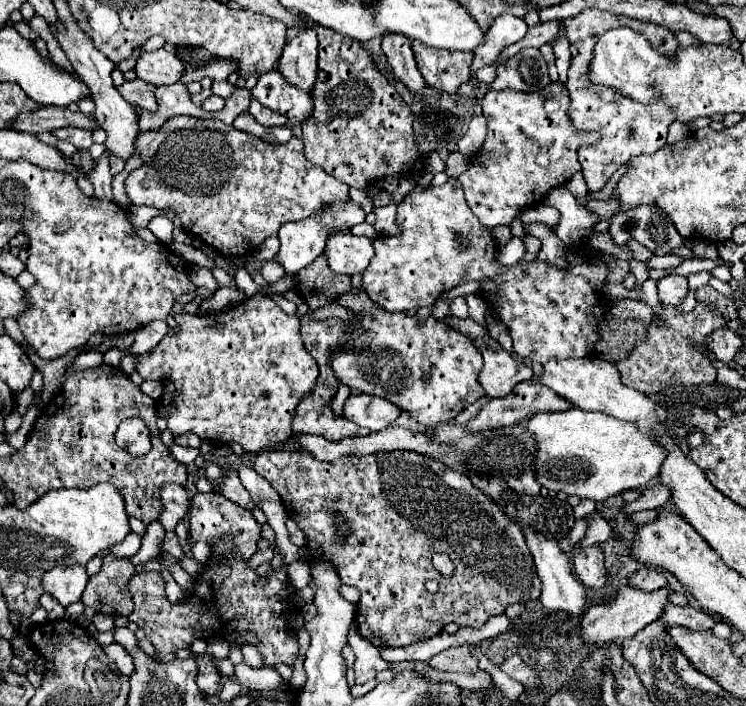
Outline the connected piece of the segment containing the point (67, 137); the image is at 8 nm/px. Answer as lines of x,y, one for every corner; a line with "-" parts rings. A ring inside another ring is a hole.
55,129
51,131
57,139
63,139
63,141
69,141
73,143
75,147
79,147
81,151
87,151
91,145
93,145
93,139
91,139
91,131
85,131
85,129

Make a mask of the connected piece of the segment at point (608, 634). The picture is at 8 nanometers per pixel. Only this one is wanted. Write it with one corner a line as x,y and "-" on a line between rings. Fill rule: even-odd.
623,585
617,589
615,599
611,599
609,603
601,603
601,605
593,605
589,607
583,617
581,617
581,637
585,643
617,643
623,641
625,637
633,637
635,633
639,633
643,627
647,627
649,623
657,621
665,609
665,605
669,603
669,595
675,593
671,587
661,587
657,591
641,591
637,587
631,585

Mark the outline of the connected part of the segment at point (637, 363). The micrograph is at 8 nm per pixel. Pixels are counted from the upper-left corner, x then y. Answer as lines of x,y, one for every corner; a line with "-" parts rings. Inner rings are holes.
697,303
697,307
689,313
683,313
677,307
661,305
651,319
647,329
647,341
641,345
637,343
631,355
619,361
617,371
621,373
621,383
643,391
647,395
661,393
667,387
691,387
701,383
715,383
717,369
709,359
709,347
705,339
715,331
727,327
725,317
713,305

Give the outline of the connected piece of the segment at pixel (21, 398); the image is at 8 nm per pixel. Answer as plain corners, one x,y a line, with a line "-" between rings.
27,387
27,389
23,389
23,393
19,393
17,395
17,411
23,415
25,411
27,411
27,407
33,403
33,389
31,387

